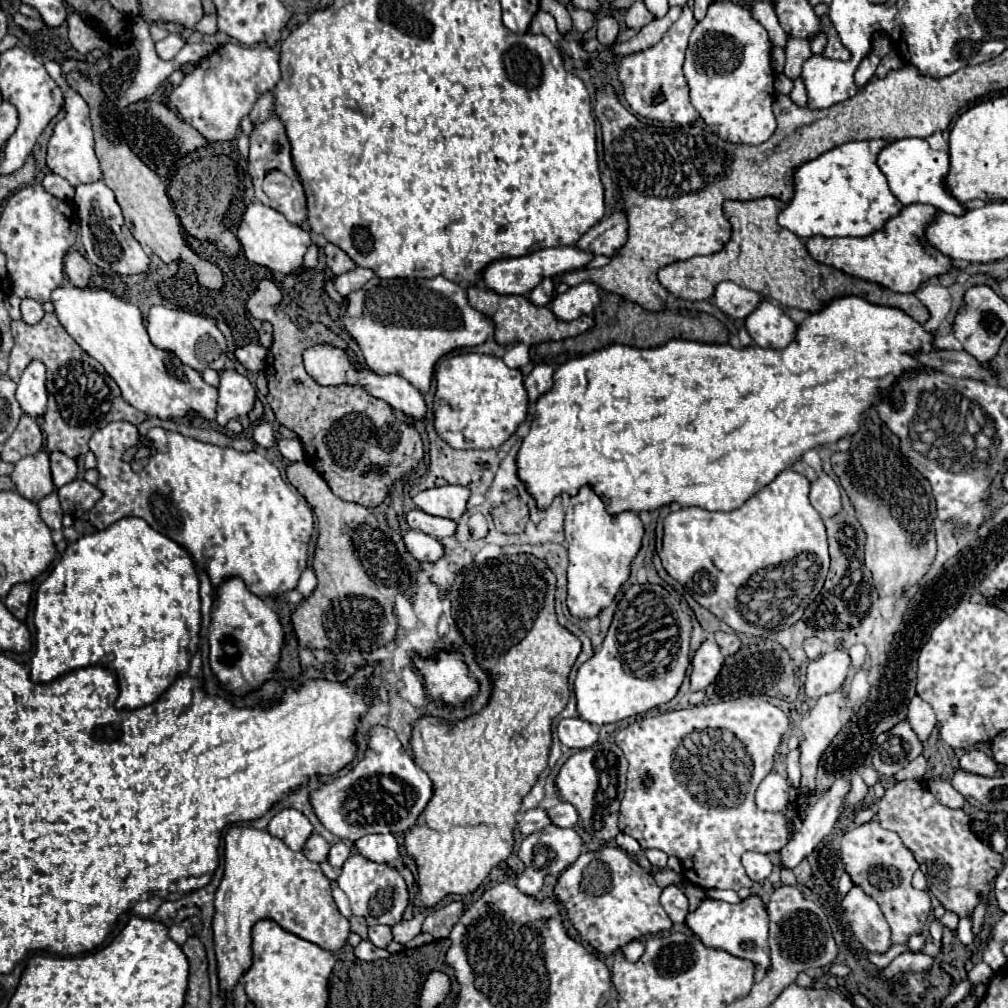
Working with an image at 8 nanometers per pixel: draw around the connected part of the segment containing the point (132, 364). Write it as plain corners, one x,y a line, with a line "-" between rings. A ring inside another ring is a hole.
73,285
57,287
51,293
51,303
65,331
85,353
103,365
107,375
119,385
123,399
135,409
159,419
183,417
187,409
193,409
209,421
215,419
217,389
211,387
211,395
203,395
205,385
209,384
203,383
201,375
183,365
171,351
151,343
139,307
123,301
109,289
79,289

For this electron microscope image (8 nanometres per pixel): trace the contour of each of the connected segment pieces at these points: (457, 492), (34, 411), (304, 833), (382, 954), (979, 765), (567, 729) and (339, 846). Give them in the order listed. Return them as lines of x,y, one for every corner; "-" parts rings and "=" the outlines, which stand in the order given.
443,485
417,493
413,497
413,503
429,515
459,519
465,513
467,499
469,499
469,489
461,485
=
31,361
25,367
17,383
15,397
27,415
41,417
45,413
47,391
45,391
45,365
41,361
=
283,809
281,813
277,813
271,821
269,821
269,829
267,829
273,837
285,841
285,845
291,851
301,851
305,841
309,839
309,835
313,833
313,827
309,823
309,819
295,809
=
361,941
353,953
357,959
363,959
363,961
377,961
377,959
389,957
389,953
385,949
377,949
375,945
369,945
369,941
=
967,751
959,759
959,767
963,771
969,771
973,775
983,775
983,777
993,777
997,773
997,763
989,759
983,751
=
579,717
573,719
561,719
557,725
557,737
561,745
567,745
571,749
587,749
597,741
597,729
589,725
587,721
581,721
=
335,843
335,845
331,847
331,851
329,851
329,859
327,859
327,861
329,861
329,865
331,865
333,869
341,869
349,855
351,855
351,849
349,849
345,843

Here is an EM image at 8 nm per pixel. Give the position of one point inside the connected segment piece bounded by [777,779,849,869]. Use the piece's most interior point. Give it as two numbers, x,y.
820,819

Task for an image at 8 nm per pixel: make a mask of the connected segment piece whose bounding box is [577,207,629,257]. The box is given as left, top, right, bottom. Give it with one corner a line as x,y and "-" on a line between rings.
617,207
609,219
601,219
593,229
589,229
577,241
577,247
595,255
613,257
615,251
619,251
627,243
627,229
627,215
621,207

